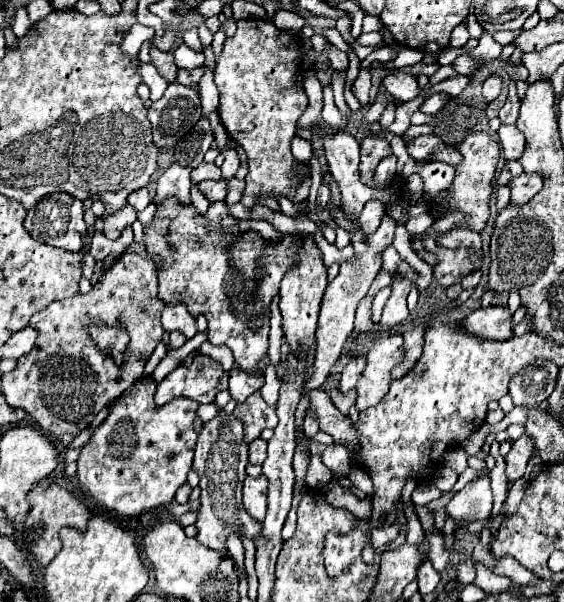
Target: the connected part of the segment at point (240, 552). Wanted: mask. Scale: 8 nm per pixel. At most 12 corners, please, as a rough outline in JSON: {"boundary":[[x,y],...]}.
{"boundary":[[229,536],[227,549],[245,571],[245,550],[237,536]]}

